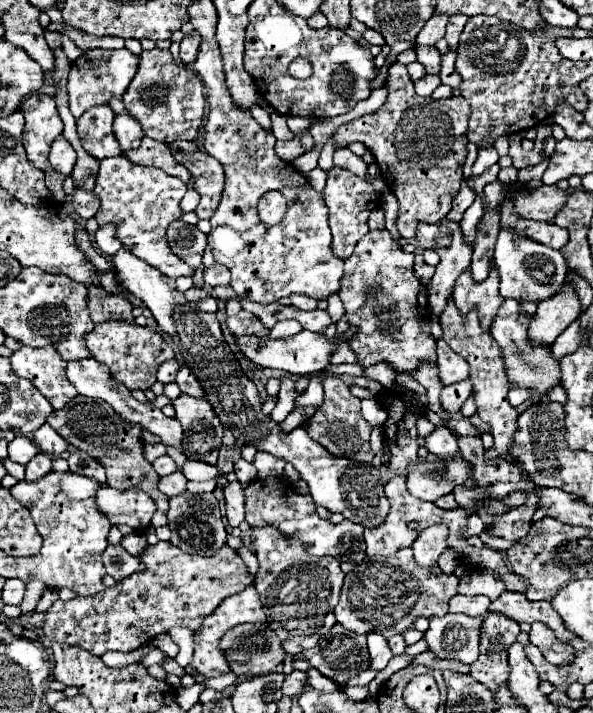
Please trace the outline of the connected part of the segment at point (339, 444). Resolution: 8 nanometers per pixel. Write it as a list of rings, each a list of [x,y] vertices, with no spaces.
[[[326,374],[322,384],[324,384],[324,402],[304,422],[308,436],[318,444],[322,444],[332,456],[350,458],[354,462],[372,462],[374,454],[368,442],[372,426],[360,414],[360,398],[352,396],[348,386],[334,374]]]

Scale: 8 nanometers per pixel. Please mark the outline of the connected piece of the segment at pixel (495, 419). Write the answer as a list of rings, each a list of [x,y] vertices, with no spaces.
[[[448,298],[448,304],[440,314],[440,326],[442,326],[442,332],[444,332],[442,338],[446,340],[446,344],[458,356],[468,360],[468,364],[470,364],[470,380],[472,380],[472,386],[474,386],[474,402],[476,402],[476,408],[478,408],[476,414],[480,416],[482,422],[486,422],[490,426],[490,432],[492,432],[492,438],[494,438],[494,450],[498,452],[498,458],[508,460],[510,464],[520,468],[522,470],[522,480],[526,484],[532,484],[532,478],[526,474],[524,464],[510,454],[510,448],[514,444],[512,438],[514,438],[514,432],[518,430],[518,412],[508,404],[506,394],[510,390],[510,384],[508,384],[506,374],[504,374],[502,354],[500,354],[500,348],[498,348],[496,340],[486,330],[480,328],[478,308],[474,306],[470,312],[462,314],[456,308],[454,298]]]

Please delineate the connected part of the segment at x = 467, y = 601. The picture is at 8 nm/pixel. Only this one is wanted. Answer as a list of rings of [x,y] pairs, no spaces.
[[[456,594],[450,598],[448,610],[450,612],[462,612],[466,616],[484,616],[488,612],[490,606],[490,598],[488,596],[462,596]]]

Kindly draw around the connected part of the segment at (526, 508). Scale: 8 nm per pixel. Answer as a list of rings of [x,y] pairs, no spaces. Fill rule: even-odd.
[[[526,490],[526,494],[528,494],[528,500],[524,506],[510,508],[508,512],[494,516],[494,524],[486,528],[486,532],[490,536],[502,536],[502,538],[512,540],[512,542],[526,536],[526,532],[530,530],[530,524],[532,524],[532,516],[534,516],[536,506],[538,506],[534,492]]]

